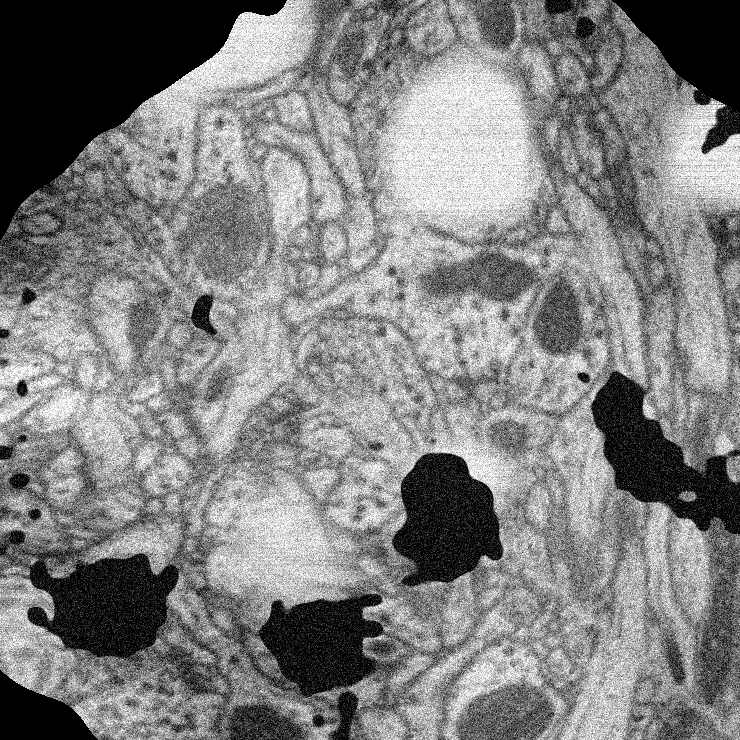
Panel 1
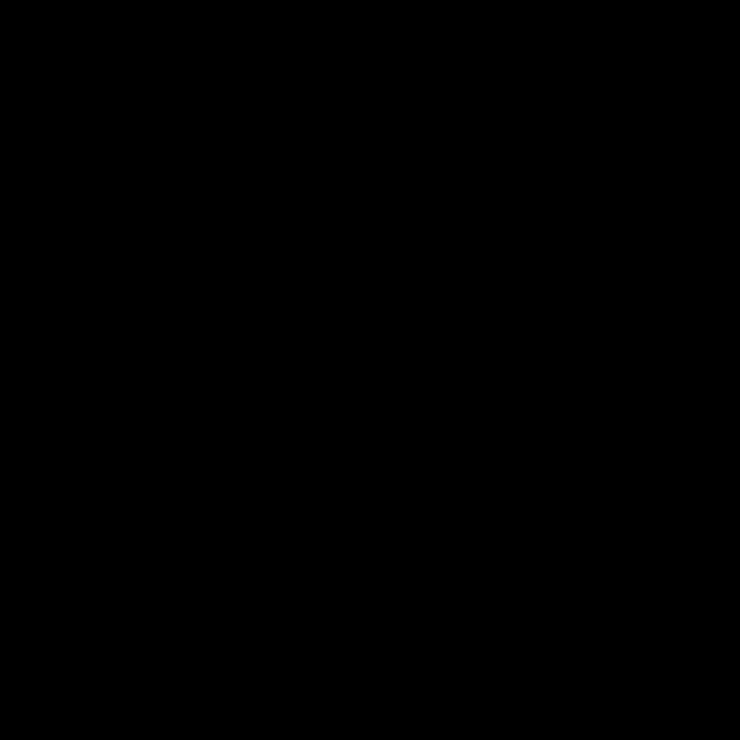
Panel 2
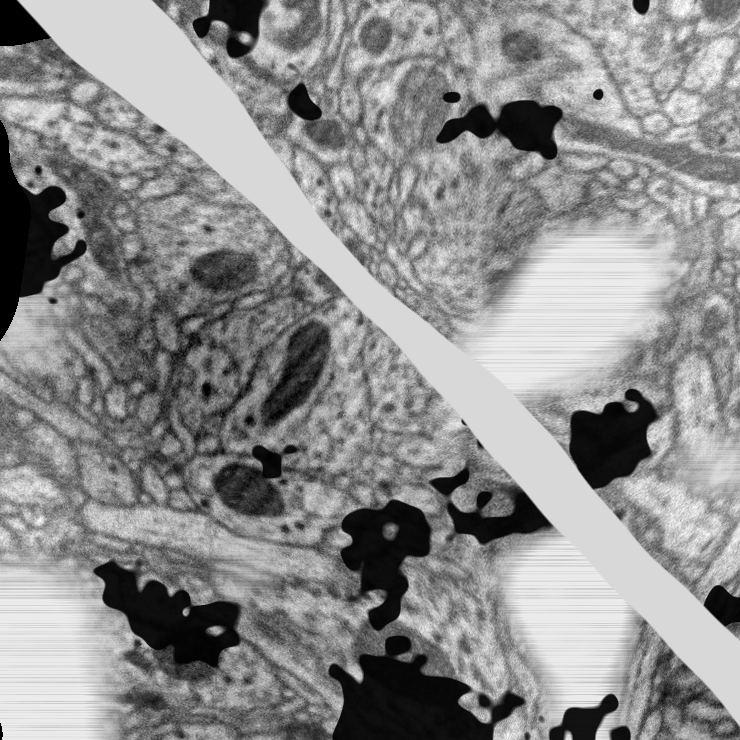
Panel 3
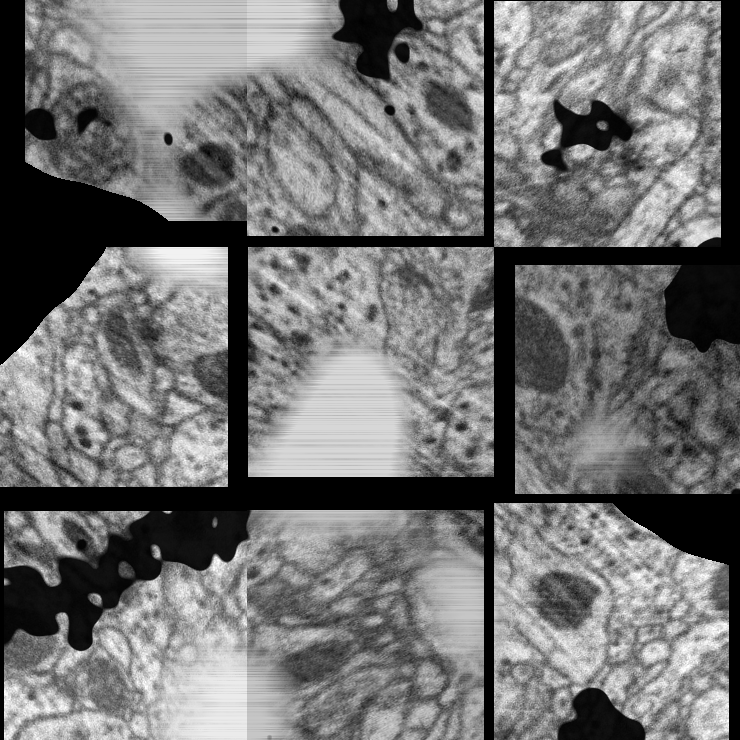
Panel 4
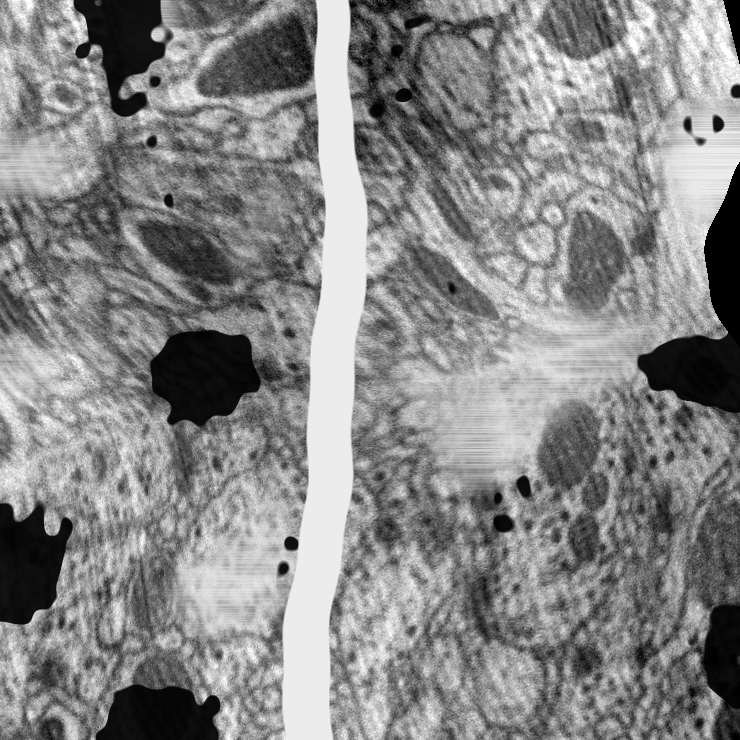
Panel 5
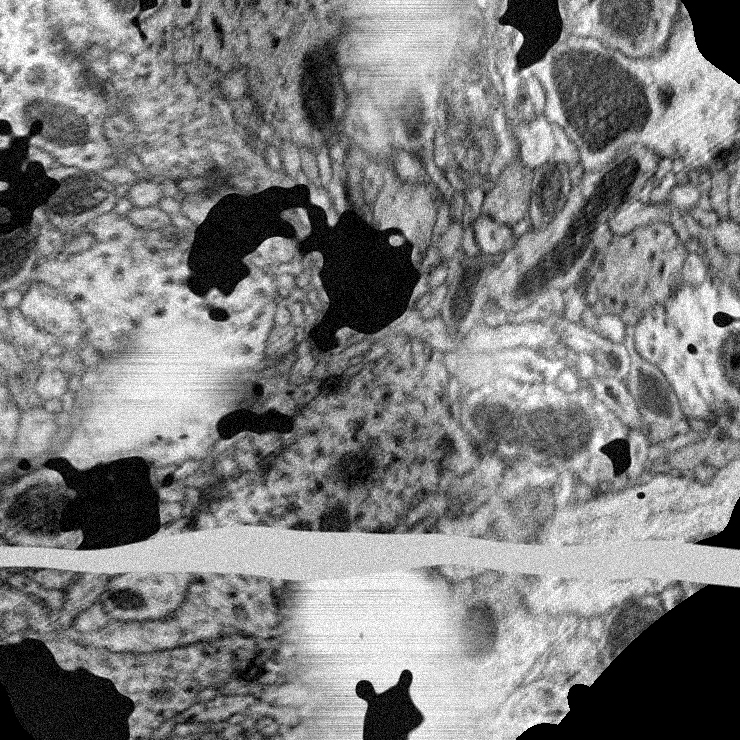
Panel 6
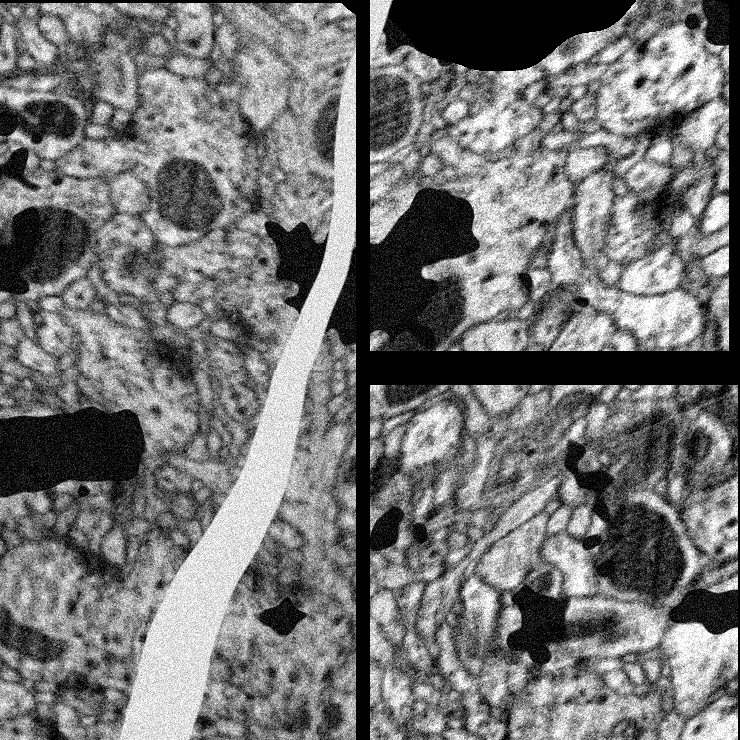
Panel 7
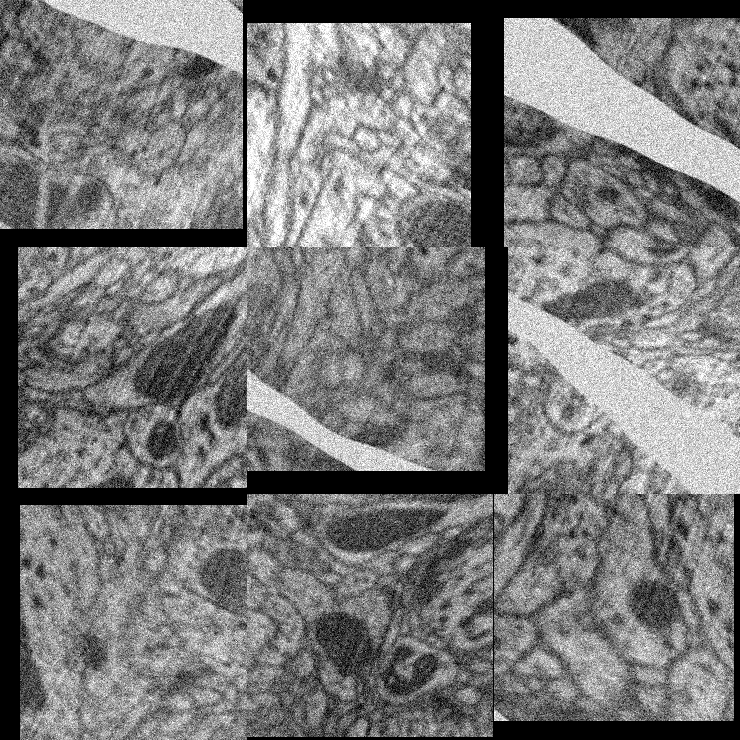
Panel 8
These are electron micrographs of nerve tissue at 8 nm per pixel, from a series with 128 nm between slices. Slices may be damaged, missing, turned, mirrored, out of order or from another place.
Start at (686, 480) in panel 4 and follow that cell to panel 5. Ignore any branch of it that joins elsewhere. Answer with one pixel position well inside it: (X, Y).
(538, 240)

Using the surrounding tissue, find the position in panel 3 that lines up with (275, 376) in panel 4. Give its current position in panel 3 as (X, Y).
(297, 505)

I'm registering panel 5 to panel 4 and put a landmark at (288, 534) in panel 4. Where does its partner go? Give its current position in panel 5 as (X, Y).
(97, 347)

